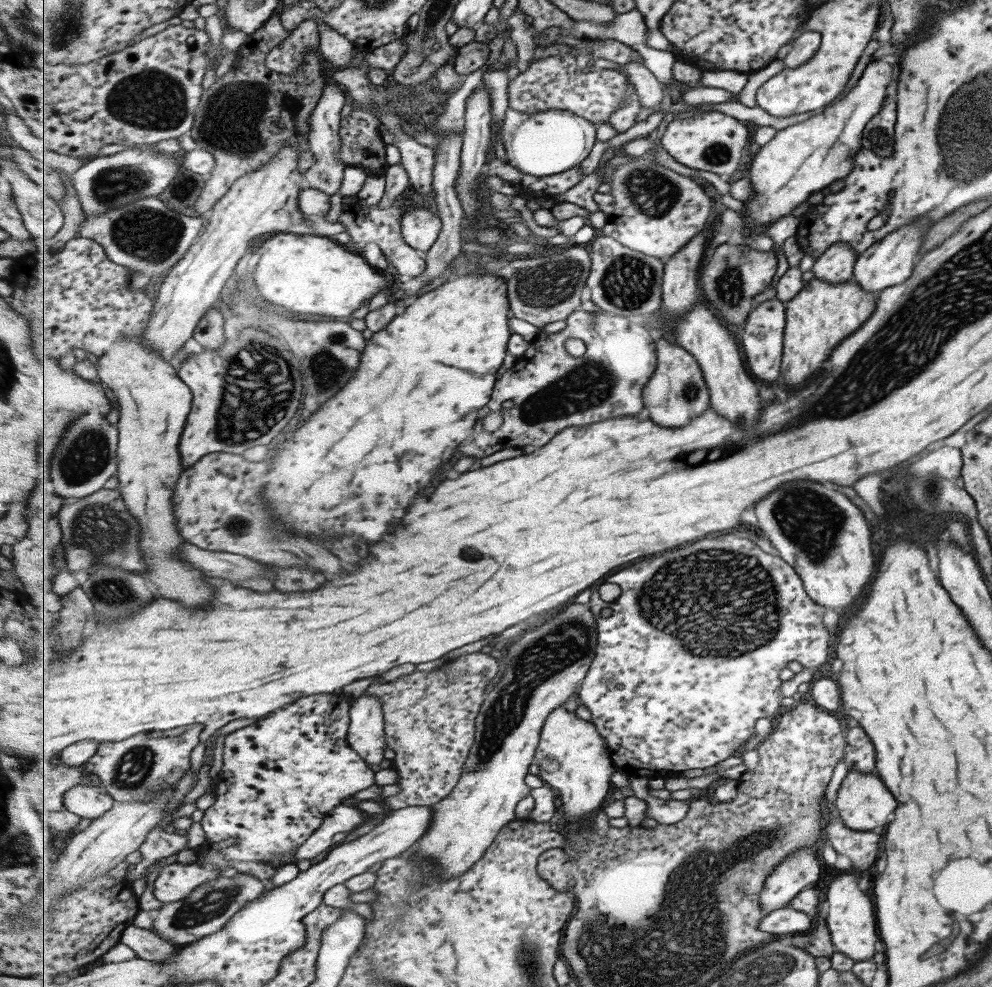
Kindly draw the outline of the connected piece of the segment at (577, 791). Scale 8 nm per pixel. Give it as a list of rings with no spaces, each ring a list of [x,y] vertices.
[[[555,708],[548,716],[542,731],[540,746],[534,760],[540,768],[540,778],[559,792],[565,825],[589,826],[589,820],[599,812],[605,798],[613,791],[611,774],[616,772],[608,745],[597,724],[579,718],[567,708]]]

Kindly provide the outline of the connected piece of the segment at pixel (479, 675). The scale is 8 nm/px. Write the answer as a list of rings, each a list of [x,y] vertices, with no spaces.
[[[469,653],[443,666],[437,672],[423,672],[419,667],[409,675],[403,675],[389,683],[373,682],[364,691],[375,695],[383,703],[385,736],[388,746],[396,756],[391,762],[399,776],[401,792],[385,797],[387,812],[408,807],[432,807],[451,794],[461,779],[462,770],[476,744],[476,722],[486,699],[485,690],[499,674],[499,662],[489,653]]]

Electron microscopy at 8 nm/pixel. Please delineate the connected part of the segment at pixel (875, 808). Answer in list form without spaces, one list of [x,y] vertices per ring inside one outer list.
[[[847,772],[836,791],[835,811],[843,826],[851,830],[865,832],[887,824],[887,816],[895,810],[895,800],[883,786],[879,777],[869,774]]]

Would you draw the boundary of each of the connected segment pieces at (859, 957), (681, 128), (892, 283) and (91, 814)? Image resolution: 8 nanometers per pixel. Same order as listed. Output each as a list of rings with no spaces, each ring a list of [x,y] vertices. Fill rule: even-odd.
[[[843,872],[833,879],[824,893],[827,906],[825,906],[824,922],[829,931],[830,941],[837,951],[853,962],[865,962],[872,960],[875,954],[875,942],[877,942],[878,932],[876,928],[876,918],[871,896],[865,891],[861,891],[861,882],[857,881],[857,876],[851,876],[851,872]]]
[[[689,110],[677,113],[666,125],[661,146],[677,162],[695,170],[715,174],[733,174],[739,168],[743,150],[749,142],[750,126],[743,121],[718,111]]]
[[[907,224],[897,228],[895,232],[889,232],[881,240],[873,242],[861,254],[858,254],[853,264],[852,280],[863,293],[869,293],[875,301],[878,295],[887,288],[898,286],[911,275],[914,268],[914,259],[917,256],[917,249],[923,243],[921,239],[921,226]]]
[[[77,784],[65,793],[64,806],[83,819],[96,820],[114,806],[114,798],[101,786]]]

